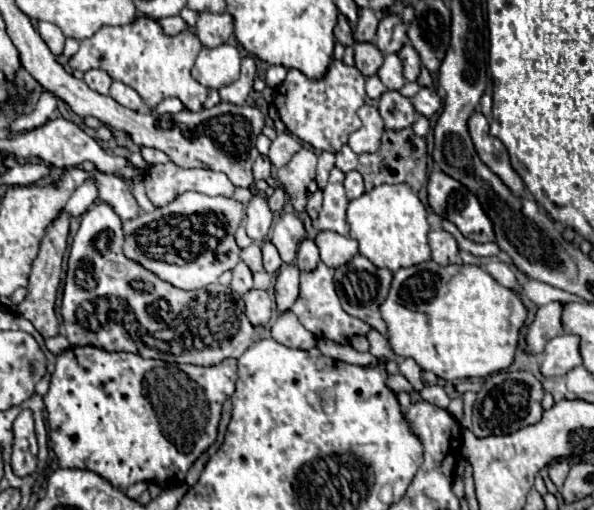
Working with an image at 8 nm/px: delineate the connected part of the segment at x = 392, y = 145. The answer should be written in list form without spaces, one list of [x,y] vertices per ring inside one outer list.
[[[404,128],[404,130],[384,130],[380,150],[376,153],[359,155],[356,170],[363,177],[364,187],[367,192],[379,186],[379,184],[400,184],[400,182],[408,184],[414,192],[418,192],[418,190],[428,182],[426,162],[428,162],[426,142],[424,142],[424,138],[418,138],[412,128]]]

